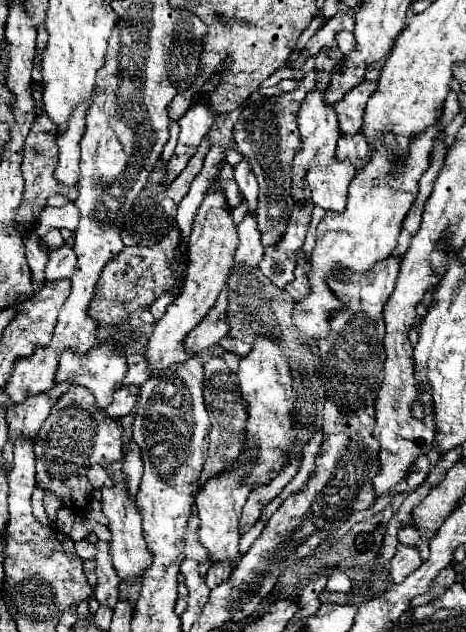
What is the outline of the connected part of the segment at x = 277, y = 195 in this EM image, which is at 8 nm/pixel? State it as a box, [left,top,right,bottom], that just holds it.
[233,68,319,246]

